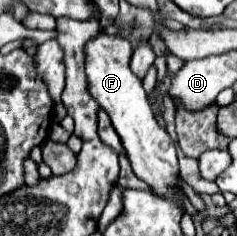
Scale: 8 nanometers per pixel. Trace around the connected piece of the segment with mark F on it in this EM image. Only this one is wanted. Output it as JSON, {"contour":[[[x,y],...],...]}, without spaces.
{"contour":[[[100,31],[96,37],[92,37],[86,43],[84,53],[86,53],[84,71],[86,71],[86,81],[88,81],[88,93],[92,95],[94,101],[98,101],[98,105],[112,119],[112,125],[122,139],[122,145],[126,149],[126,155],[130,159],[134,173],[140,179],[144,179],[156,195],[180,201],[172,193],[172,187],[180,185],[176,147],[174,147],[174,141],[170,139],[170,135],[158,125],[158,121],[150,109],[150,103],[146,99],[142,81],[130,69],[130,57],[132,57],[130,41],[124,37],[116,37],[116,35],[108,35],[108,33]]]}

